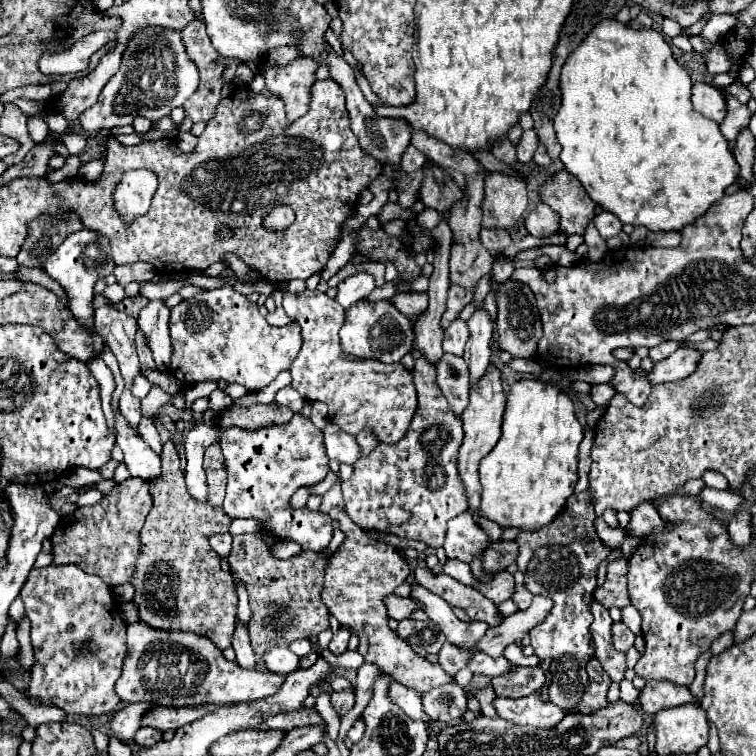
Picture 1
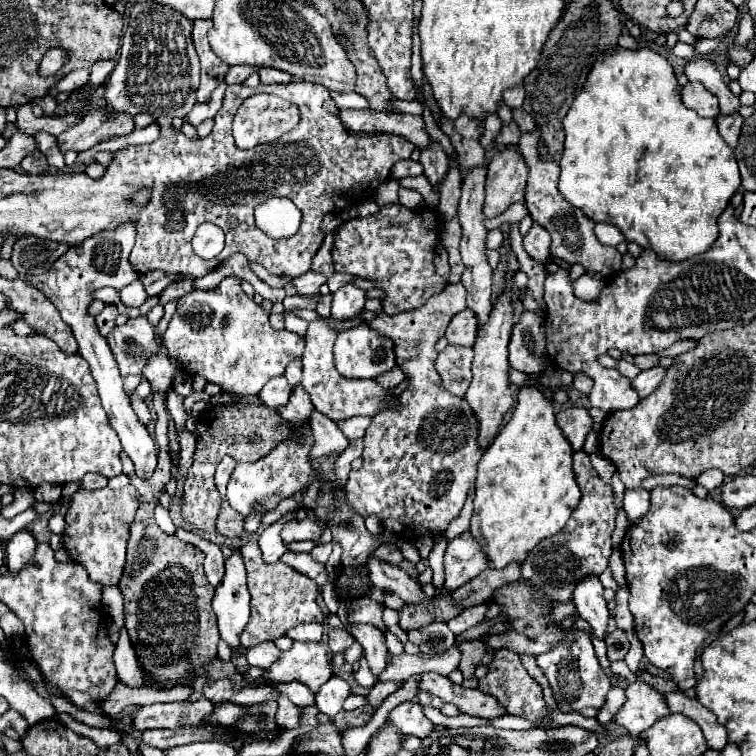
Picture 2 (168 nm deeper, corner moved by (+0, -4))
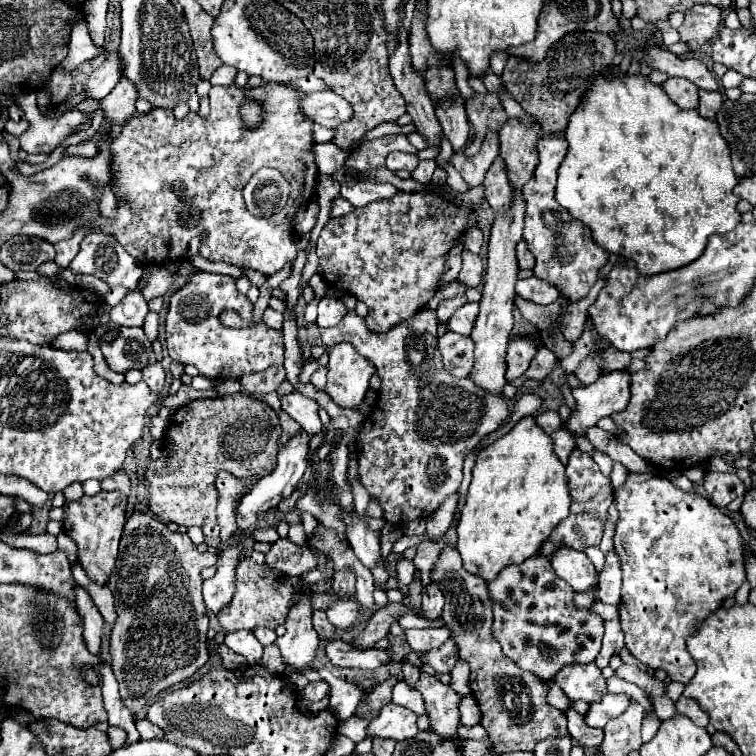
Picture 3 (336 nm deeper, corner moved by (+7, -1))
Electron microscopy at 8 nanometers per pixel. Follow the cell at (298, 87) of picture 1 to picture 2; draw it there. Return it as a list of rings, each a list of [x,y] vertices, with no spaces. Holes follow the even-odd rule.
[[[256,93],[248,97],[236,111],[234,115],[234,139],[236,147],[240,149],[254,149],[256,145],[276,141],[280,135],[293,129],[300,120],[298,107],[286,99],[280,99],[276,95],[266,95],[266,93]]]

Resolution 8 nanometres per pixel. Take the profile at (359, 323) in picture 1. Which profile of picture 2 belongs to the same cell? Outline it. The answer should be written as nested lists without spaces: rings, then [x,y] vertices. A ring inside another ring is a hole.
[[[354,327],[336,337],[334,365],[346,379],[374,379],[396,365],[394,345],[378,339],[366,327]]]

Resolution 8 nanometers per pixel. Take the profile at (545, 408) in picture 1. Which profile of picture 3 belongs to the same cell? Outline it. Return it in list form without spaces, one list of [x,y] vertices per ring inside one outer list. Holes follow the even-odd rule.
[[[535,416],[521,418],[509,434],[501,436],[497,442],[477,454],[473,480],[467,492],[467,504],[461,510],[457,526],[457,550],[463,558],[463,566],[467,568],[467,572],[481,576],[485,582],[489,582],[503,568],[511,564],[521,564],[529,556],[535,556],[541,544],[549,538],[551,530],[569,516],[569,504],[571,494],[567,488],[565,466],[557,460],[551,436],[543,432],[543,428],[535,422]]]

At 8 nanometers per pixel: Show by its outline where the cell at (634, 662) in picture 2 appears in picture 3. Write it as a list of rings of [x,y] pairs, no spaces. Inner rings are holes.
[[[605,694],[601,702],[591,704],[591,710],[585,714],[585,722],[593,728],[603,728],[609,720],[621,716],[631,706],[627,694]]]

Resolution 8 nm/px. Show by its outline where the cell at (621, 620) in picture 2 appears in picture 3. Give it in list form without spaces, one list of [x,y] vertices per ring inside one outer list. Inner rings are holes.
[[[613,550],[607,552],[605,568],[599,574],[597,598],[605,604],[619,606],[619,600],[621,600],[621,564],[619,564],[619,556]]]

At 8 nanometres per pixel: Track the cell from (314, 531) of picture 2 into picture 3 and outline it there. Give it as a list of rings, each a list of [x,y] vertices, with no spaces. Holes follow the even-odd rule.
[[[257,528],[257,530],[253,532],[253,540],[273,544],[273,542],[277,542],[277,540],[279,540],[279,534],[277,534],[277,530],[275,530],[275,528]]]

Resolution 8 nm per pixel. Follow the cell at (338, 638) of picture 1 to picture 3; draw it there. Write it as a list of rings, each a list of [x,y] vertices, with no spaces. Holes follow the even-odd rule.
[[[315,610],[313,612],[313,626],[315,626],[317,634],[321,636],[321,640],[335,640],[337,628],[327,620],[327,616],[325,616],[323,610]]]

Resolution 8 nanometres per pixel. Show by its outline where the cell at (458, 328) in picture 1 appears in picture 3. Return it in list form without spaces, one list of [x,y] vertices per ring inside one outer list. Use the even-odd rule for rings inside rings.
[[[467,302],[463,304],[461,308],[455,310],[455,314],[449,318],[449,324],[447,328],[455,334],[461,334],[461,336],[469,336],[471,328],[473,328],[473,322],[477,318],[477,312],[479,312],[479,304],[477,302]]]

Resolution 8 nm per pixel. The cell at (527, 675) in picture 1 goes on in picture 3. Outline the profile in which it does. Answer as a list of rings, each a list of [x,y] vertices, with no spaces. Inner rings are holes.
[[[447,546],[431,570],[431,580],[441,582],[445,594],[443,620],[455,636],[459,646],[459,656],[471,666],[471,694],[477,700],[483,720],[481,726],[493,740],[497,754],[515,752],[515,750],[535,750],[539,740],[547,736],[567,736],[565,714],[553,708],[547,702],[547,686],[541,684],[531,672],[523,672],[515,662],[503,656],[499,642],[491,636],[491,600],[487,592],[487,582],[479,576],[471,576],[461,562],[459,552],[453,546]]]

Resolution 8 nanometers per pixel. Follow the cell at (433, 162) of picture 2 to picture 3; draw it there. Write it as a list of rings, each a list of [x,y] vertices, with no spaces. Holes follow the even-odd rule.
[[[401,26],[399,30],[399,44],[395,54],[389,58],[389,70],[395,82],[395,88],[407,102],[407,112],[413,118],[417,134],[427,138],[427,146],[439,146],[443,128],[435,116],[435,106],[429,100],[427,92],[423,90],[423,78],[413,70],[411,56],[409,56],[409,42],[407,32]]]

